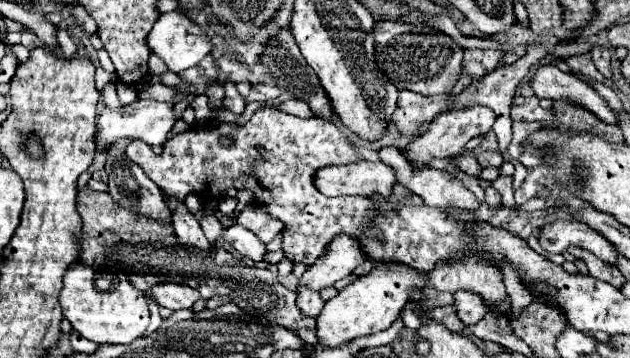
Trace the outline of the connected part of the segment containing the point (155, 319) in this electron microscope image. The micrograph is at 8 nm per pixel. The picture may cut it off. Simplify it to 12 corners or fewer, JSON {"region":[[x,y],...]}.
{"region":[[149,296],[150,325],[142,334],[149,336],[162,322],[160,306]]}

